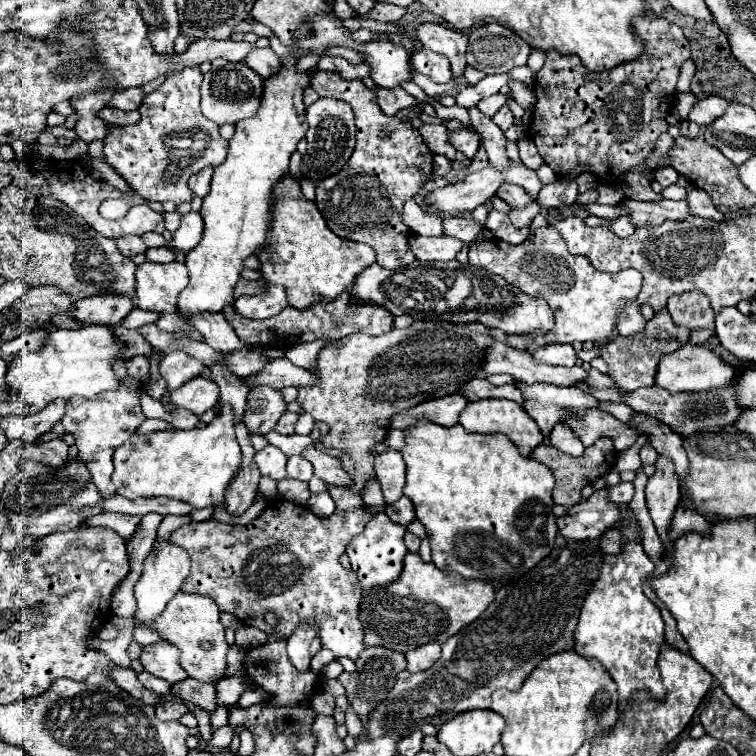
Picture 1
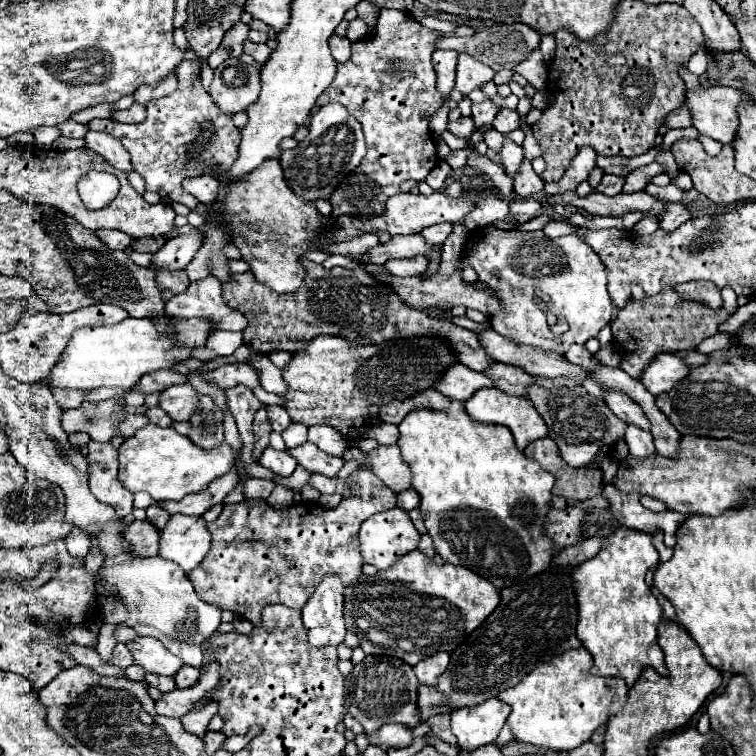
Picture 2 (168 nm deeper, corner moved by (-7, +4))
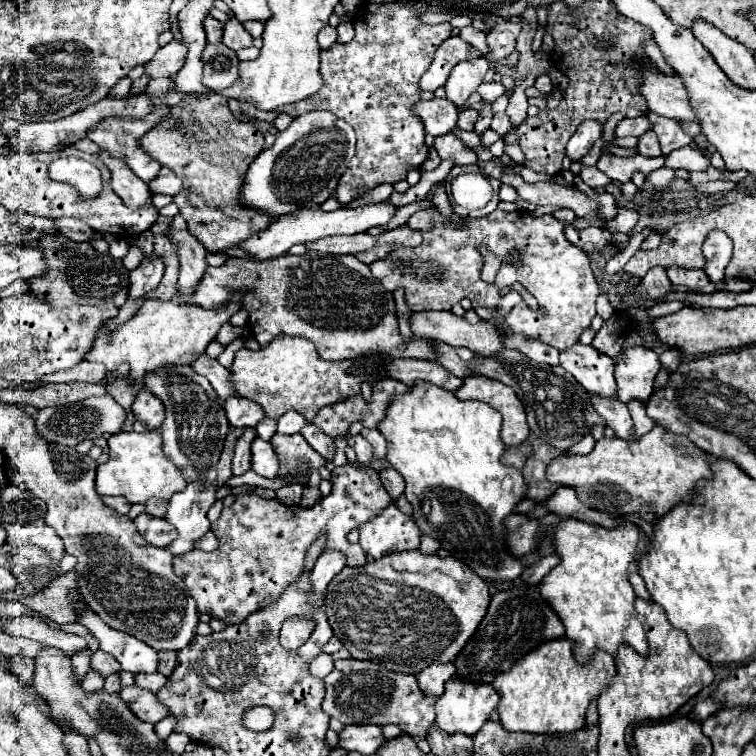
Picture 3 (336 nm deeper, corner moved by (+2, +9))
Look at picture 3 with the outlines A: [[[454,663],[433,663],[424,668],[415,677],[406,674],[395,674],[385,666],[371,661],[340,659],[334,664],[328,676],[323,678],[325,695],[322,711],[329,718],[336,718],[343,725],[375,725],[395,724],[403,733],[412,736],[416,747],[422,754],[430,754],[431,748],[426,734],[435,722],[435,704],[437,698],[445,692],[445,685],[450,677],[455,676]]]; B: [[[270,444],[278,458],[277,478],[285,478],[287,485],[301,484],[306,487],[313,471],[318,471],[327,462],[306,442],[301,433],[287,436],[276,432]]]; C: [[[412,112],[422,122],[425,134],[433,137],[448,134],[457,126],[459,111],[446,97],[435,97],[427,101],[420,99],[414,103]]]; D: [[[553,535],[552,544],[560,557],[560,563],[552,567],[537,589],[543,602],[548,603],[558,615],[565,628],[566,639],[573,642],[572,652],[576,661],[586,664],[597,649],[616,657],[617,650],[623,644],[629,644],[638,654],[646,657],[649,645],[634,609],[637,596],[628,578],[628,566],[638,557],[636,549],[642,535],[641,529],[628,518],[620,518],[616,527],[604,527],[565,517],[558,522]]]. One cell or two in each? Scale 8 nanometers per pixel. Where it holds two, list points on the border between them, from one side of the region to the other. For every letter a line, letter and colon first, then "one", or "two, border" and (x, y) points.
A: two, border (415, 677), (418, 687), (427, 696), (433, 696), (436, 699)
B: one
C: one
D: one

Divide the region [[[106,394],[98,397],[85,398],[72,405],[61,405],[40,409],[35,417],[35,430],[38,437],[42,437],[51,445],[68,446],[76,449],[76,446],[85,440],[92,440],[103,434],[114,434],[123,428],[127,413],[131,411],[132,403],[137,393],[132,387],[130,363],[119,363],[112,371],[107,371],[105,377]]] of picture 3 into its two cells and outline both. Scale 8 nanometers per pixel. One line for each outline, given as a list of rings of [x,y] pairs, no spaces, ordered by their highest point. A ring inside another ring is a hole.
[[[119,363],[114,370],[107,371],[104,383],[107,394],[110,394],[126,413],[130,412],[137,396],[132,387],[134,381],[131,379],[130,363]]]
[[[103,394],[103,396],[85,398],[80,402],[75,402],[72,405],[61,405],[55,407],[47,407],[40,409],[38,415],[35,417],[35,430],[38,437],[42,437],[46,442],[51,445],[68,446],[68,448],[76,449],[76,446],[85,440],[92,440],[103,436],[103,434],[114,434],[123,428],[126,421],[127,413],[121,406],[110,397],[110,394]]]

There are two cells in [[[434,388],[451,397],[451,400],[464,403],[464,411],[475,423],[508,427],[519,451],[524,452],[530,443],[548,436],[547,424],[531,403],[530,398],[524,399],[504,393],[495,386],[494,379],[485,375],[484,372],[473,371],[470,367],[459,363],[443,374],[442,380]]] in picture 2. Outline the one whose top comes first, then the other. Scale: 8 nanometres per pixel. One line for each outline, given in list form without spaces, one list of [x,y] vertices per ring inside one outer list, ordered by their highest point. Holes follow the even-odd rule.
[[[461,363],[452,366],[446,374],[443,374],[442,380],[434,386],[437,391],[451,397],[451,400],[461,403],[470,399],[479,389],[491,387],[495,387],[494,379],[484,372],[473,371]]]
[[[497,386],[476,391],[470,399],[464,401],[464,411],[475,423],[498,424],[508,427],[517,449],[522,452],[530,443],[548,436],[547,424],[531,403],[530,398],[524,399],[509,395],[498,389]]]

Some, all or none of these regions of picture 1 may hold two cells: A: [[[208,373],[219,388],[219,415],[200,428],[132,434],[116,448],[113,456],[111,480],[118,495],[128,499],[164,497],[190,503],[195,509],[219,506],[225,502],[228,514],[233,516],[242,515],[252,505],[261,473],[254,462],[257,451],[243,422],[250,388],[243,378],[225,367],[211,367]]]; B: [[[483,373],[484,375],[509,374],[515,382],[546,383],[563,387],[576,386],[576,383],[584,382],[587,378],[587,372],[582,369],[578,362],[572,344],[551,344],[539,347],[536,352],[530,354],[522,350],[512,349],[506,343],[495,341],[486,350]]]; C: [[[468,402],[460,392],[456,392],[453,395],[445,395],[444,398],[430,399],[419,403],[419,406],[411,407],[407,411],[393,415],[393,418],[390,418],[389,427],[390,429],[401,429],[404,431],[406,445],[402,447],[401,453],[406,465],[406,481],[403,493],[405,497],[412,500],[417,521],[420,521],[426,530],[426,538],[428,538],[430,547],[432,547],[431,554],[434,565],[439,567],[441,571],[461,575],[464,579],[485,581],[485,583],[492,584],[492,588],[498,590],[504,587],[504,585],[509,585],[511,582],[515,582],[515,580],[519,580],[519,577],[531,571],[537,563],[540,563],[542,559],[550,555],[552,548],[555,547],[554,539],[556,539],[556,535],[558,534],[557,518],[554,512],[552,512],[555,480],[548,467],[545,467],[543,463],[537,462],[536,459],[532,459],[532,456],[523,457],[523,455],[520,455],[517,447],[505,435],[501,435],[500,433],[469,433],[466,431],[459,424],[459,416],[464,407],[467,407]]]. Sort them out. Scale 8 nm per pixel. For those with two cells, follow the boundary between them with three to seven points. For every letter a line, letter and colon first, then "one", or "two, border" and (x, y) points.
A: two, border (242, 420), (239, 419), (234, 427), (240, 447), (240, 466), (224, 490), (225, 501)
B: two, border (532, 354), (538, 362), (545, 364), (568, 367), (578, 363)
C: two, border (458, 424), (456, 423), (448, 427), (421, 418), (403, 430)

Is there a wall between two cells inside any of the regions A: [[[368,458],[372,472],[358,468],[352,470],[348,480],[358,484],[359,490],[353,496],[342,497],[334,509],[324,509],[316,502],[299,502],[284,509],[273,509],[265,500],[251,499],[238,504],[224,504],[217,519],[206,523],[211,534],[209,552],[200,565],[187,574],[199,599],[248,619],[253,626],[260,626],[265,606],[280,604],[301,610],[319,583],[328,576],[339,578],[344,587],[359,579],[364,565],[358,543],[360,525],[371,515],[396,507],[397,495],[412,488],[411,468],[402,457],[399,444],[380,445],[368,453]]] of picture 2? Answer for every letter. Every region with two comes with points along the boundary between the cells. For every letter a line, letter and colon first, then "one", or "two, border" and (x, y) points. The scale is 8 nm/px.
A: two, border (372, 471), (379, 479), (398, 493)

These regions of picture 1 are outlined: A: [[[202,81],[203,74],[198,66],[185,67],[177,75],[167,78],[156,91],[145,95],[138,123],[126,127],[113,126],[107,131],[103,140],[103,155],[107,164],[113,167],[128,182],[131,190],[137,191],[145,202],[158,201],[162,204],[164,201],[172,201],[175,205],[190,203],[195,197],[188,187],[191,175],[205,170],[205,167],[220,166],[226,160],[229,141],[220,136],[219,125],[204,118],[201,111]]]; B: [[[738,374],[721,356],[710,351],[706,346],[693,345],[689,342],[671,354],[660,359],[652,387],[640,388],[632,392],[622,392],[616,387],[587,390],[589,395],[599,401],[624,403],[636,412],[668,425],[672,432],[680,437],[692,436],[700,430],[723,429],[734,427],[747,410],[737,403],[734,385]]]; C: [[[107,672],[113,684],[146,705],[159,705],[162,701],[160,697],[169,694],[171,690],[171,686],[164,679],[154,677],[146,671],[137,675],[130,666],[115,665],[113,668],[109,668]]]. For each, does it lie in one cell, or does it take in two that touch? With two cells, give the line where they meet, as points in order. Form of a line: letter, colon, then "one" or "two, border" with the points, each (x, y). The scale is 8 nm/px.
A: one
B: two, border (737, 376), (735, 375), (724, 386), (707, 390), (672, 393), (655, 384)
C: two, border (137, 675), (137, 679), (146, 688), (160, 696)

